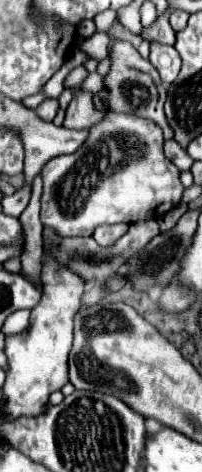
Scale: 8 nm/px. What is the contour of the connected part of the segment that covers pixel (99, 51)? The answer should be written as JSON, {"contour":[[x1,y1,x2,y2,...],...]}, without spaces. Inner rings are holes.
{"contour":[[95,32,91,38,87,38,85,42,79,44,79,48,83,52,89,52,95,56,95,60,103,60,109,52,111,46,111,36,107,32]]}

